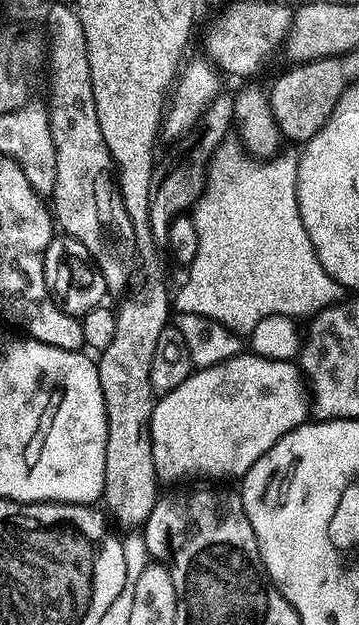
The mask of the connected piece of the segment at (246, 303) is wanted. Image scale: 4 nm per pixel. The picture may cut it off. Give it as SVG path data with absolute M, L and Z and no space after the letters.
M228 141L215 150L207 170L207 185L193 208L197 225L197 257L193 257L190 267L186 268L187 280L173 295L173 307L178 314L197 313L209 317L243 337L251 333L263 318L283 315L299 321L302 315L313 316L330 303L339 302L339 283L325 273L301 221L295 188L298 168L299 156L295 153L281 153L270 161L256 161L238 141Z

